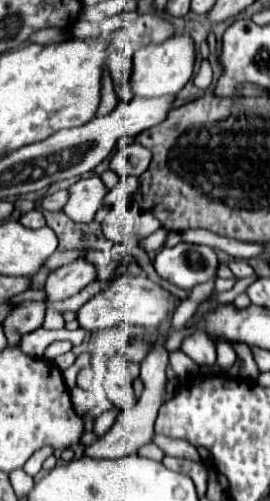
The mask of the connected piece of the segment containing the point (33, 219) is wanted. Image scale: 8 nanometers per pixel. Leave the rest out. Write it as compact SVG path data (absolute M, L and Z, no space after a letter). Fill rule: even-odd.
M32 210L32 212L28 212L28 214L22 214L22 216L20 216L20 224L26 226L26 228L32 228L32 230L46 226L44 216L42 216L38 210Z

